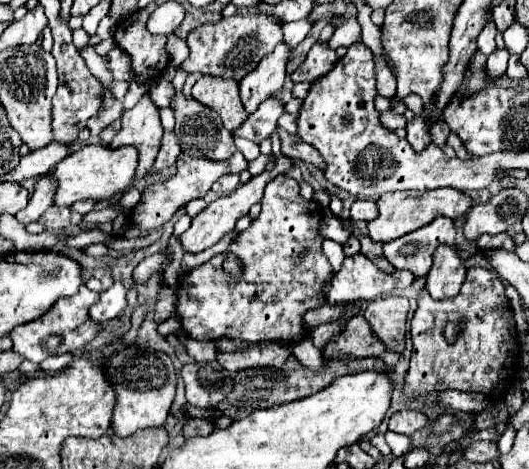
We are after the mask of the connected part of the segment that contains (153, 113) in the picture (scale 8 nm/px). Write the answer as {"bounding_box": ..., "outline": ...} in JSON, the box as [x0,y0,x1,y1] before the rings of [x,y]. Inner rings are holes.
{"bounding_box":[109,95,163,179],"outline":[[[149,95],[129,111],[121,115],[121,129],[109,143],[111,149],[131,145],[139,153],[139,165],[135,171],[135,179],[143,179],[153,167],[155,155],[159,151],[159,141],[163,135],[163,125],[159,119],[159,109],[153,107]]]}

